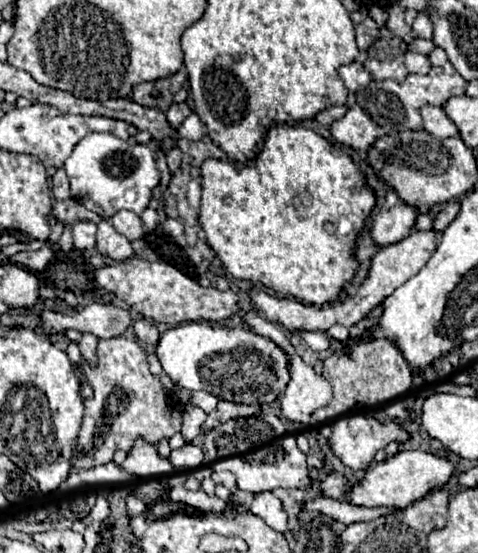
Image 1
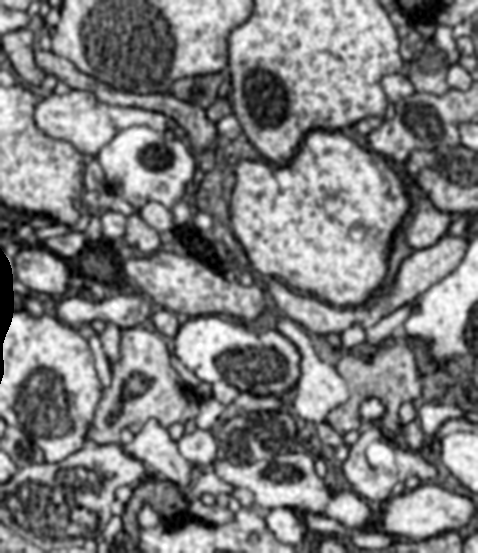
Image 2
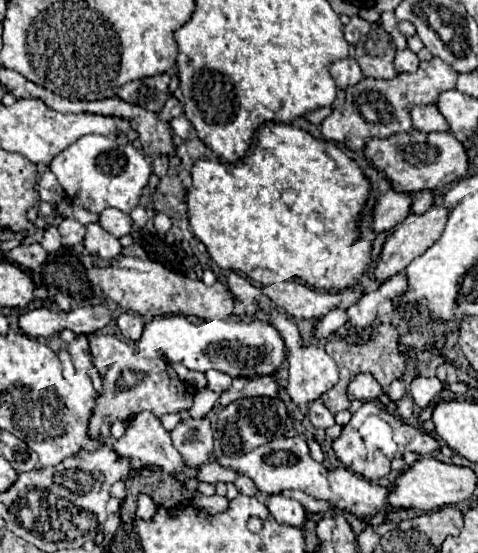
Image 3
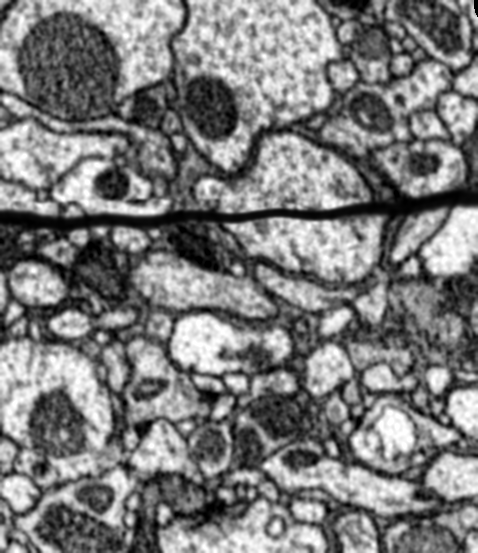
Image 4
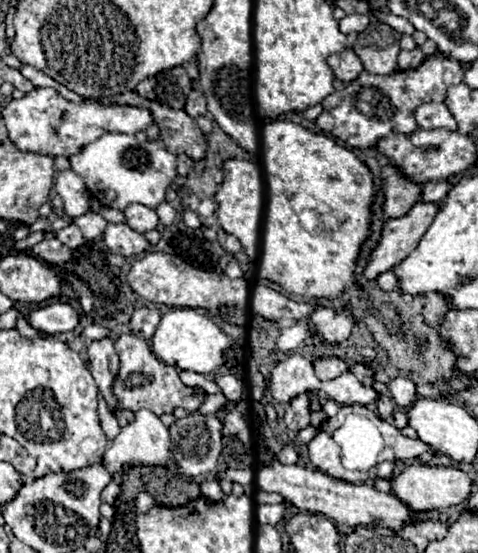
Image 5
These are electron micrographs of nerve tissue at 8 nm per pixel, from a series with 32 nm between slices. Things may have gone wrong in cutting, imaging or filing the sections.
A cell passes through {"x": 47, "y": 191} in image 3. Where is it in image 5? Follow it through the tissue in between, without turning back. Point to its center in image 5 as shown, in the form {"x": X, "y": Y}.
{"x": 70, "y": 187}

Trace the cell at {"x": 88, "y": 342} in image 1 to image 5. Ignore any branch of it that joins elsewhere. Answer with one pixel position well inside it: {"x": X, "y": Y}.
{"x": 103, "y": 363}

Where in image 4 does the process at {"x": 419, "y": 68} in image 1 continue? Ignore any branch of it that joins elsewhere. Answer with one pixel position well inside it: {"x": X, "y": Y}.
{"x": 402, "y": 64}

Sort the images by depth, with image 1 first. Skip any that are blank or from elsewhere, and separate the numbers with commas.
1, 2, 3, 4, 5

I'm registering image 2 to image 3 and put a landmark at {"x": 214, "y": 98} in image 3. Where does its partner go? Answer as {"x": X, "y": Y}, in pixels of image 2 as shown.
{"x": 265, "y": 101}

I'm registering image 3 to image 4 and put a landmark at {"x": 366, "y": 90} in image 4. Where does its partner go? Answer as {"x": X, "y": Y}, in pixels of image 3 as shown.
{"x": 371, "y": 86}

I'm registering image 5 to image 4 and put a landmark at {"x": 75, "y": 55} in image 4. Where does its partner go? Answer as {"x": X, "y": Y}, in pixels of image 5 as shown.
{"x": 95, "y": 33}

